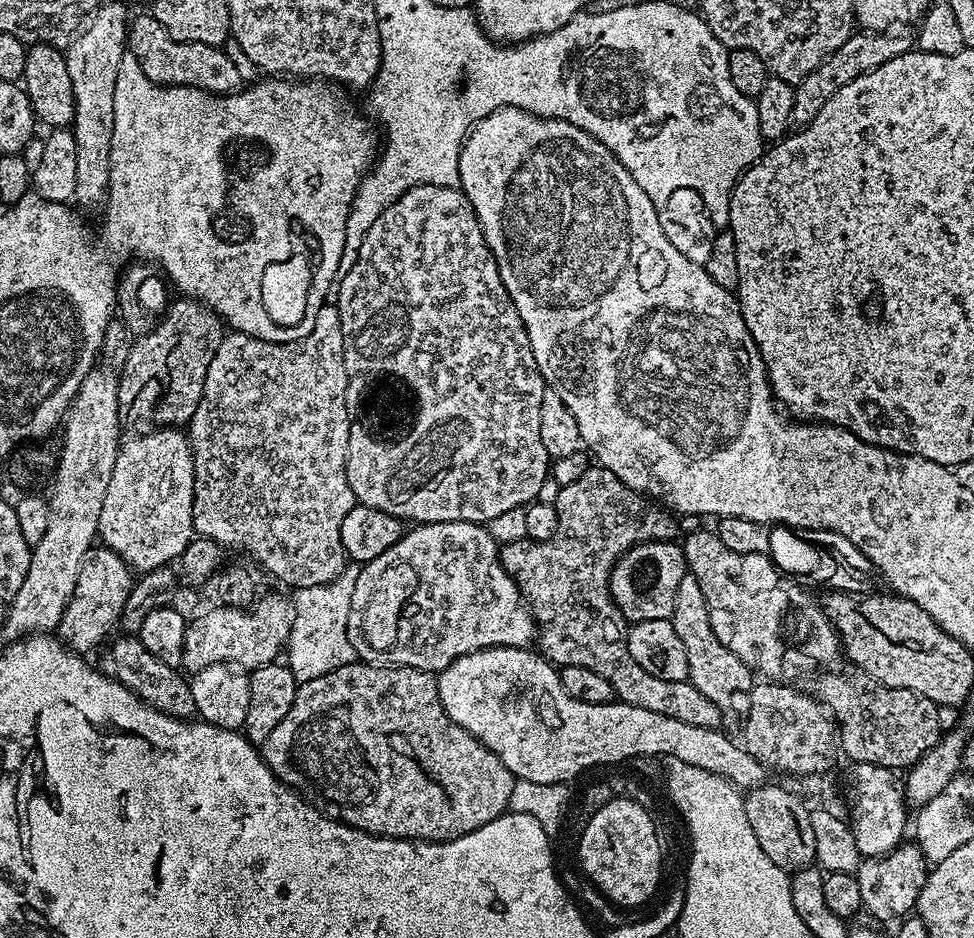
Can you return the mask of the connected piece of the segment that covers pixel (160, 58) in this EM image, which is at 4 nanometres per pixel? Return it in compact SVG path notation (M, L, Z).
M150 14L131 17L127 25L127 51L142 66L146 78L161 86L199 86L204 90L217 88L220 94L237 89L241 84L236 64L215 47L206 44L183 44L170 34Z

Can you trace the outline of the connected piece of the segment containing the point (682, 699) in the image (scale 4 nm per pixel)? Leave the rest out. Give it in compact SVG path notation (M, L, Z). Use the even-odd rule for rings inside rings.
M603 466L595 467L586 470L584 468L580 472L580 484L576 484L576 488L563 485L564 520L558 518L558 530L554 538L534 541L525 538L516 544L505 544L500 548L500 560L504 569L519 586L525 605L538 621L541 635L555 638L553 642L546 643L545 650L543 649L553 665L573 664L586 666L588 670L594 670L594 674L604 672L602 678L606 678L606 682L614 686L617 701L638 706L642 710L654 710L654 714L676 718L678 722L686 722L690 726L716 728L722 716L721 709L716 708L714 702L704 698L690 682L666 682L662 678L654 678L646 674L646 670L642 670L642 666L638 666L634 658L630 658L626 621L613 600L608 583L617 561L624 556L627 549L645 538L655 537L652 535L656 532L656 520L652 516L644 517L643 499L636 498L632 504L632 489L626 487L621 480L617 480L616 475L612 473L608 476L610 470ZM596 484L604 484L604 488L600 488L600 500L596 500Z

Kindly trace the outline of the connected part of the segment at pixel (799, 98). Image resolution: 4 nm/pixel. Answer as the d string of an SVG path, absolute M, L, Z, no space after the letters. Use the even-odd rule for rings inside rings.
M882 32L853 34L816 71L809 72L805 80L801 80L799 84L795 85L796 97L794 98L794 110L792 111L792 124L796 126L809 124L818 114L818 110L822 110L822 106L826 106L826 102L830 102L830 98L834 98L834 94L838 89L846 86L846 82L850 82L854 78L858 78L862 74L866 74L894 58L898 58L903 52L909 51L909 41L907 44L904 37L892 35L896 34L885 34Z

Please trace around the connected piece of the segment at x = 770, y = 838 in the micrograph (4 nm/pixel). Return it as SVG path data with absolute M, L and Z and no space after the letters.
M764 782L743 797L750 828L756 835L755 847L765 861L785 870L807 868L816 858L816 826L813 813L788 788Z

